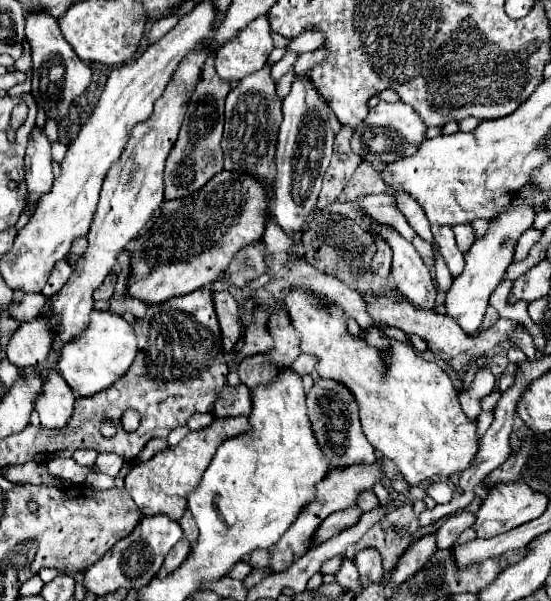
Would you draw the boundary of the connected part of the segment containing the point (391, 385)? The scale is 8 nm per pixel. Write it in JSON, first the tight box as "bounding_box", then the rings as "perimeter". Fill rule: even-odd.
{"bounding_box":[285,288,479,486],"perimeter":[[[291,288],[285,296],[285,306],[291,318],[293,328],[299,334],[299,348],[303,354],[311,354],[317,358],[315,370],[321,378],[331,378],[341,382],[349,388],[349,392],[355,396],[359,404],[359,418],[365,436],[381,452],[385,458],[393,460],[399,468],[399,472],[405,476],[405,480],[411,486],[417,486],[425,480],[431,480],[433,476],[449,476],[453,472],[463,472],[471,466],[477,450],[479,440],[475,436],[475,420],[469,420],[457,400],[457,392],[453,388],[453,382],[449,376],[435,364],[427,362],[417,352],[405,344],[391,340],[389,352],[381,352],[375,346],[369,346],[361,336],[351,336],[347,330],[347,316],[339,306],[333,306],[331,302],[325,302],[321,296],[305,290],[305,288]]]}

